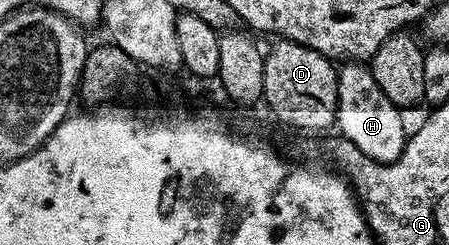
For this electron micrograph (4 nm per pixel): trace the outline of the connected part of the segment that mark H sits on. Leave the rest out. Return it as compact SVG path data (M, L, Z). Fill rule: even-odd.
M345 64L336 71L337 76L337 116L335 126L340 137L351 140L363 156L373 162L395 162L405 150L407 129L401 119L402 111L383 96L383 90L375 84L373 71L365 64Z

